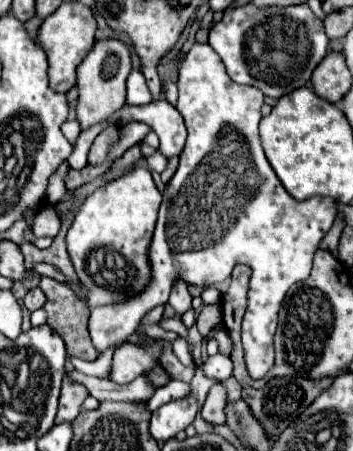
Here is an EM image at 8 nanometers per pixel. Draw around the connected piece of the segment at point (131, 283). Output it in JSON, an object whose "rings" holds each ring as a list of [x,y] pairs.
{"rings":[[[137,166],[121,178],[97,188],[75,214],[67,230],[67,252],[75,266],[77,278],[87,290],[87,306],[121,304],[137,296],[149,284],[149,240],[157,222],[161,192],[157,190],[151,172]]]}

